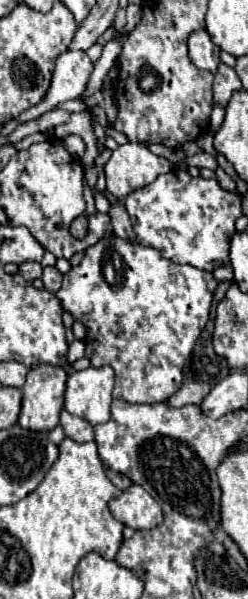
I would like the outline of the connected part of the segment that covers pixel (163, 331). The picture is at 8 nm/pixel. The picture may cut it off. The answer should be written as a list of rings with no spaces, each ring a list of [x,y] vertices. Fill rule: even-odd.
[[[107,235],[85,251],[77,267],[63,275],[63,285],[55,293],[65,311],[87,327],[85,357],[93,367],[109,365],[115,369],[113,397],[127,403],[159,403],[175,395],[183,383],[183,365],[189,359],[201,329],[209,321],[213,291],[219,281],[209,271],[179,265],[161,255],[155,247],[145,247],[137,241]]]

